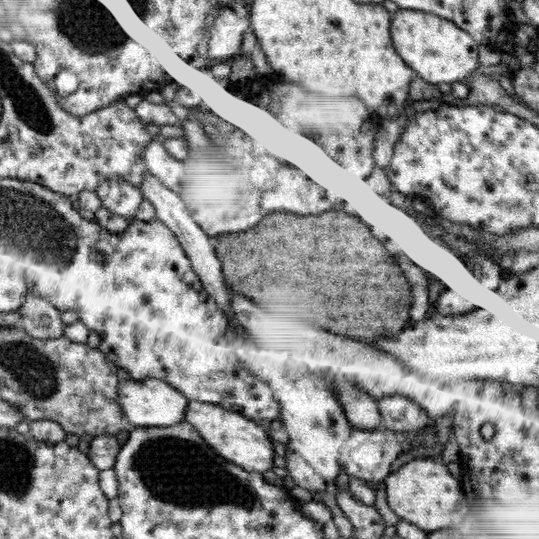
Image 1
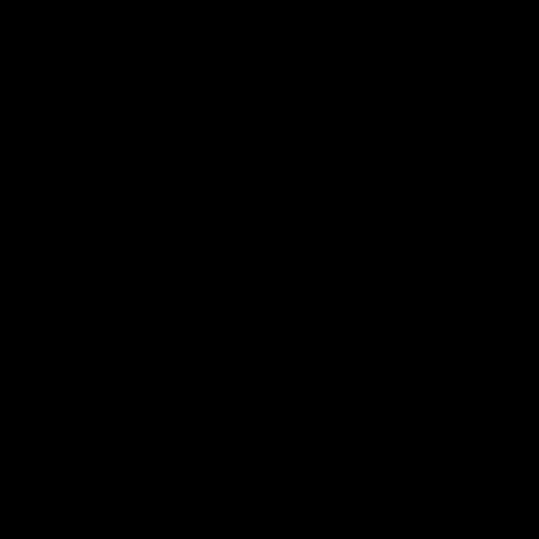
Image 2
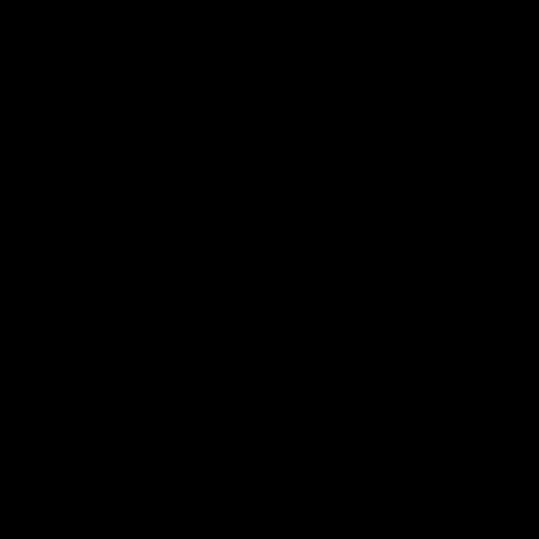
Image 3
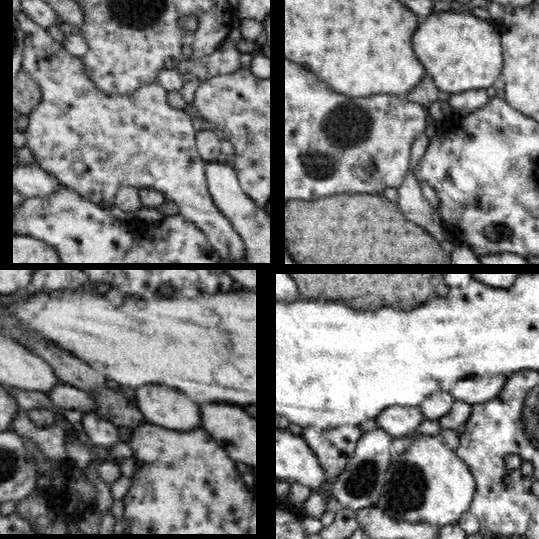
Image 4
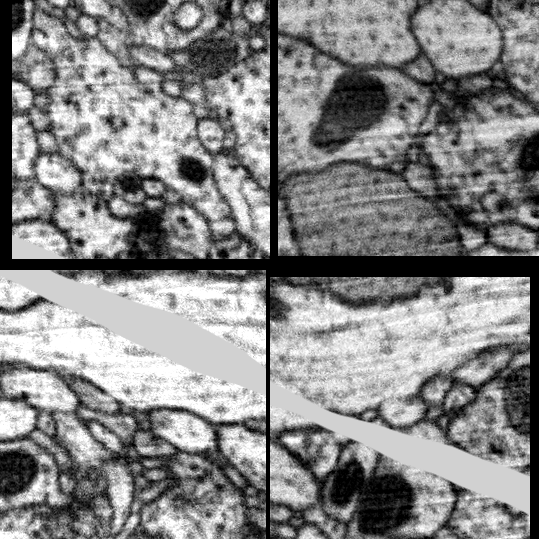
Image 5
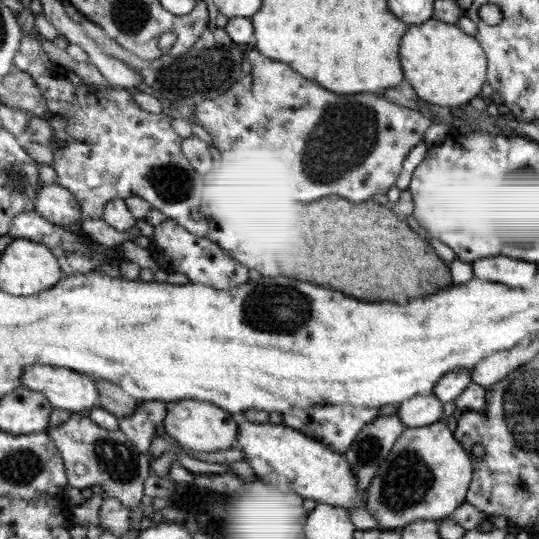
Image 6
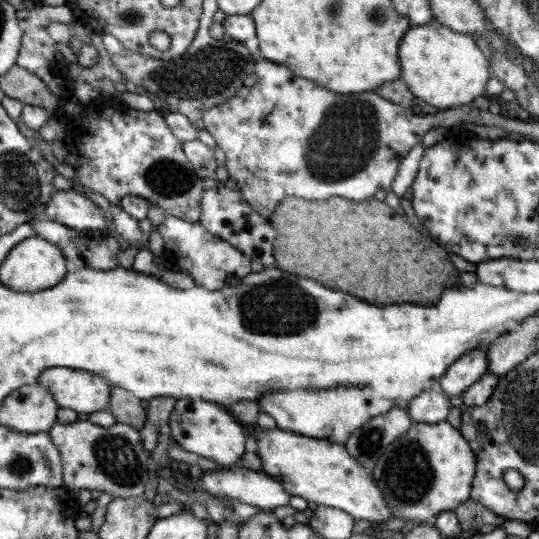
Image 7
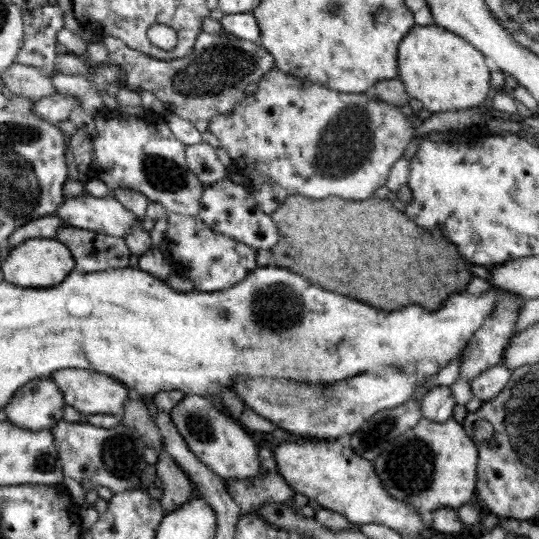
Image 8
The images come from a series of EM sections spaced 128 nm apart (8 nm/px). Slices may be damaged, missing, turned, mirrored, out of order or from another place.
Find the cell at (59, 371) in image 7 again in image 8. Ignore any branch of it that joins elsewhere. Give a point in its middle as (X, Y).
(85, 391)

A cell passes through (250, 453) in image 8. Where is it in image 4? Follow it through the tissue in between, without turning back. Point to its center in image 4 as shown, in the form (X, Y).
(161, 406)

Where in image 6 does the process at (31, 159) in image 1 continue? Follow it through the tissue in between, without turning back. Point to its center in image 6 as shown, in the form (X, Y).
(105, 147)

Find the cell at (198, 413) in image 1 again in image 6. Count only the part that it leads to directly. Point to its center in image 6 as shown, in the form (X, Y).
(286, 460)

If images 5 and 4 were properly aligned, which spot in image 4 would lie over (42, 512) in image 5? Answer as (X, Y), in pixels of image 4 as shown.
(33, 503)

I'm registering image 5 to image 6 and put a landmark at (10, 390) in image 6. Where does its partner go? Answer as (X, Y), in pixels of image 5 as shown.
(3, 397)

